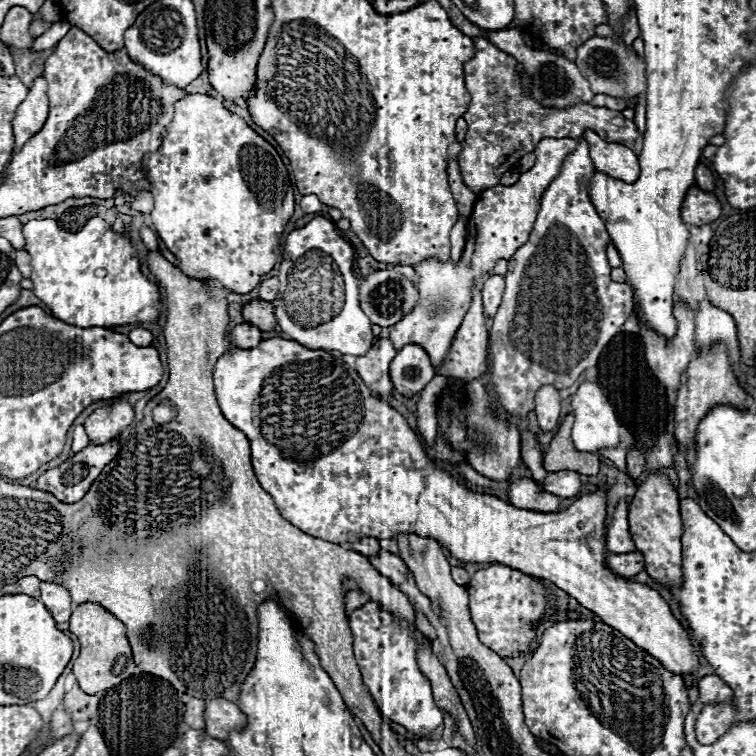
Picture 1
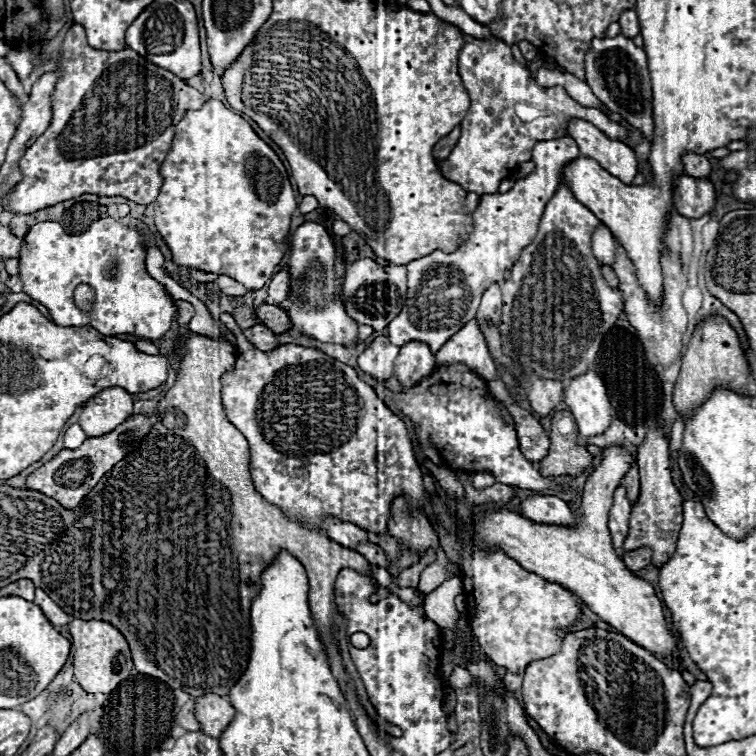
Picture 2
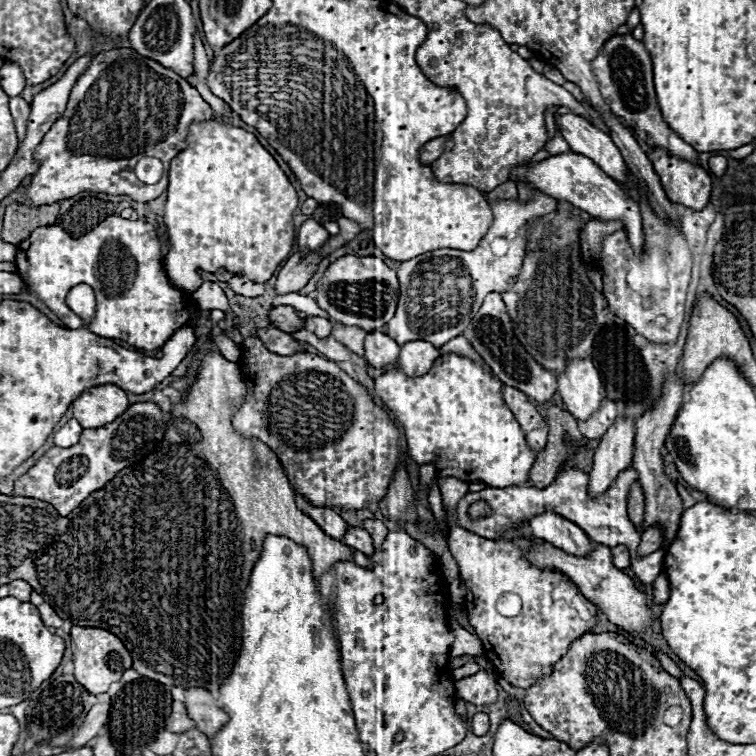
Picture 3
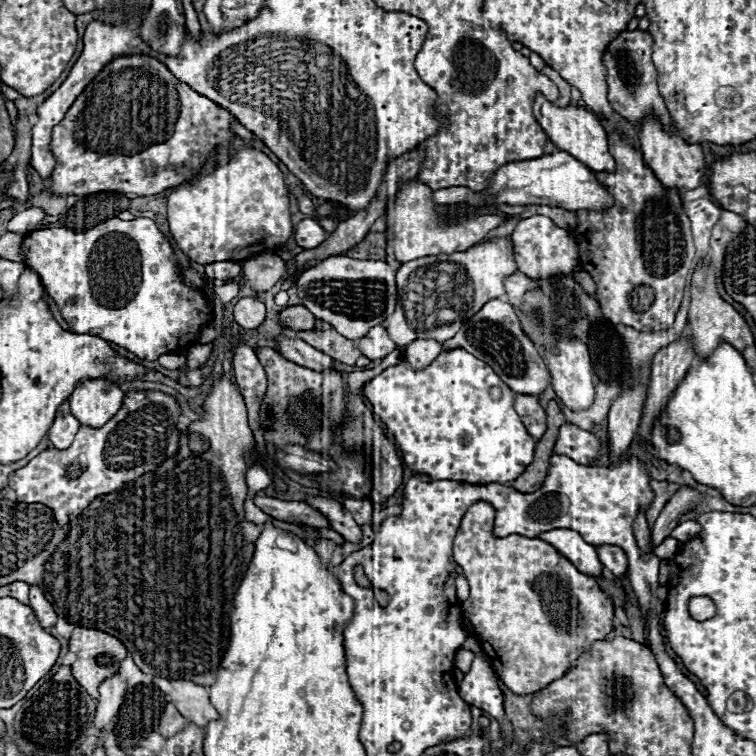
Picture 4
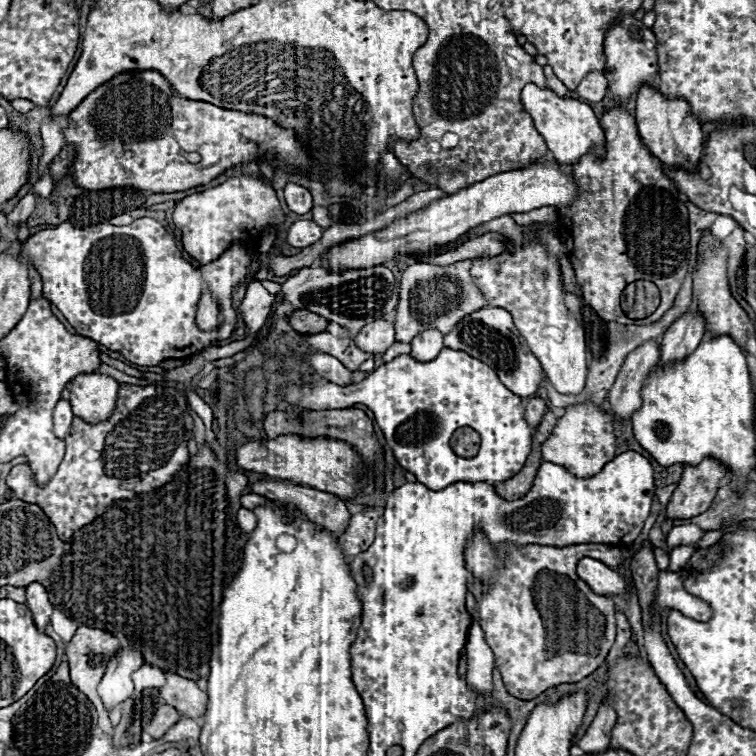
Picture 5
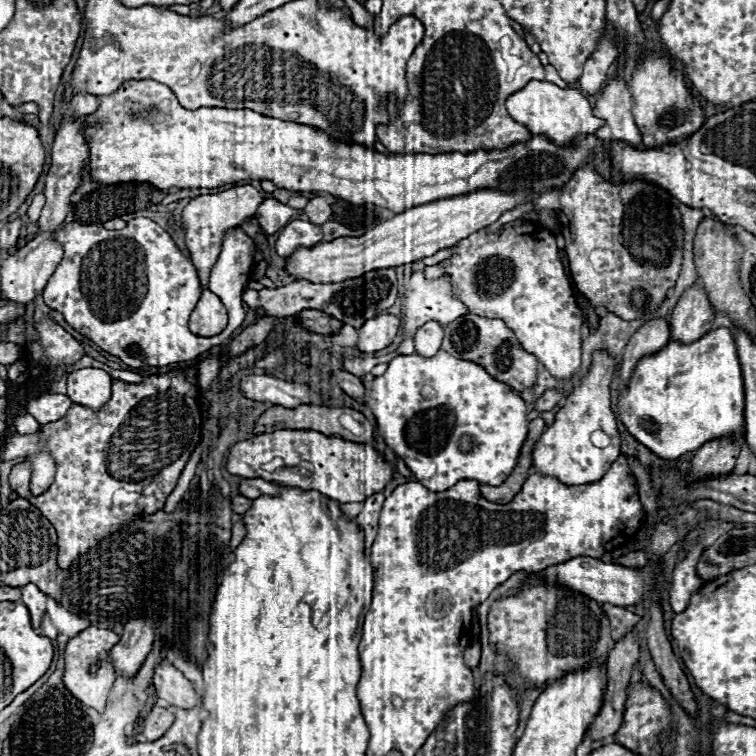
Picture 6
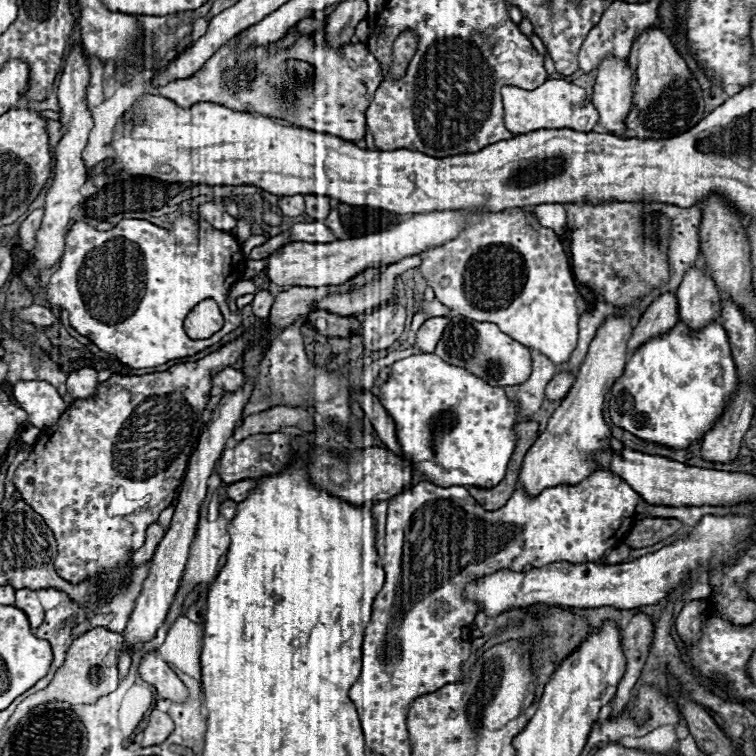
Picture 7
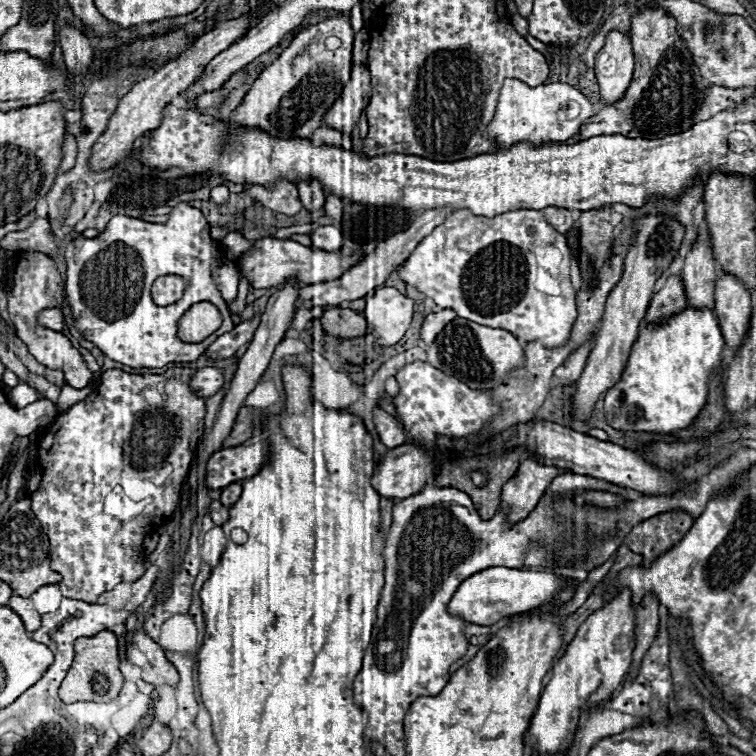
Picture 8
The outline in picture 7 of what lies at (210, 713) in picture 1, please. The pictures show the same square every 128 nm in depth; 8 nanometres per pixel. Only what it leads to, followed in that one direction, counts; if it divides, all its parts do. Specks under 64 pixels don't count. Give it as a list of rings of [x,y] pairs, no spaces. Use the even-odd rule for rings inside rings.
[[[158,652],[144,654],[140,660],[140,666],[138,666],[138,672],[140,672],[142,680],[146,680],[148,684],[152,684],[156,688],[158,696],[178,702],[178,704],[188,700],[188,688],[170,670],[170,666],[162,660],[162,656],[158,656]]]

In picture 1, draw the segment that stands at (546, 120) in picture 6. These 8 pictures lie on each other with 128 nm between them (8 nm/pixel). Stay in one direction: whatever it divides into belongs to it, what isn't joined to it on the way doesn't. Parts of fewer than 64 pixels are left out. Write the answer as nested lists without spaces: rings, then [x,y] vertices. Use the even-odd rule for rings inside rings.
[[[586,130],[584,138],[588,140],[590,158],[598,172],[628,184],[636,182],[636,178],[640,176],[640,166],[638,166],[638,156],[630,148],[626,148],[624,144],[604,142],[592,130]]]

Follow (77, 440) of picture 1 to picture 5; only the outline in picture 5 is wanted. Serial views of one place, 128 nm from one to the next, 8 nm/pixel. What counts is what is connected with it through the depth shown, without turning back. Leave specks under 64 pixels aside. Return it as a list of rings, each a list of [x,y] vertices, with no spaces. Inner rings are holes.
[[[60,400],[60,402],[56,404],[56,408],[54,408],[54,434],[56,434],[56,438],[64,440],[64,438],[68,436],[72,418],[74,418],[74,414],[72,414],[72,410],[70,410],[70,402]]]

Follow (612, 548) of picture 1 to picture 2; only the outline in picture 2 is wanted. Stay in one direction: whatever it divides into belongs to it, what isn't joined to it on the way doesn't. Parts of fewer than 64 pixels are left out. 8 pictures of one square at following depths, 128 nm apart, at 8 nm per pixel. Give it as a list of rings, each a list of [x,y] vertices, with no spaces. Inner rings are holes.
[[[620,486],[614,492],[614,504],[610,508],[610,534],[612,534],[612,542],[614,548],[622,548],[624,546],[624,538],[628,536],[628,514],[630,514],[630,500],[626,496],[624,486]]]

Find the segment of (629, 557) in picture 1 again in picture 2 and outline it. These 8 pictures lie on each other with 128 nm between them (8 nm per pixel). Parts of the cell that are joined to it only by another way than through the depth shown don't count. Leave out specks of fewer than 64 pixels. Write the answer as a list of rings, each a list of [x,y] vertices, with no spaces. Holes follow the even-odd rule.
[[[642,546],[642,548],[636,548],[632,552],[624,552],[620,558],[624,560],[628,570],[636,572],[636,570],[642,570],[642,568],[646,568],[650,564],[650,556],[652,556],[652,550]]]

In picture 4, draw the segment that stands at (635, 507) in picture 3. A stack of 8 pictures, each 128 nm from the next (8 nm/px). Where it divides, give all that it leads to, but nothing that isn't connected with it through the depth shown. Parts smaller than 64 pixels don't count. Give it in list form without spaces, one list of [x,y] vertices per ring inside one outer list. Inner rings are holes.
[[[638,512],[636,518],[634,518],[634,536],[636,536],[638,546],[640,546],[644,552],[652,552],[652,550],[654,550],[654,548],[650,546],[650,528],[648,528],[648,522],[646,522],[644,512]]]

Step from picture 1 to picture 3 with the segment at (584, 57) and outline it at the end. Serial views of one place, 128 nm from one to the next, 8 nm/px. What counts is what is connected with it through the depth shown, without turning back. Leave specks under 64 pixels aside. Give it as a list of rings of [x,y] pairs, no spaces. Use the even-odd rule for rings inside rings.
[[[622,34],[622,36],[612,36],[610,40],[604,42],[602,50],[598,56],[592,60],[592,72],[600,84],[600,94],[604,102],[610,106],[610,110],[620,116],[634,134],[644,140],[650,148],[662,148],[670,156],[678,156],[682,160],[688,160],[692,164],[698,164],[698,152],[686,144],[682,138],[678,138],[668,124],[662,120],[658,102],[656,102],[656,92],[654,92],[654,82],[652,82],[652,62],[650,54],[646,52],[644,44],[632,34]]]

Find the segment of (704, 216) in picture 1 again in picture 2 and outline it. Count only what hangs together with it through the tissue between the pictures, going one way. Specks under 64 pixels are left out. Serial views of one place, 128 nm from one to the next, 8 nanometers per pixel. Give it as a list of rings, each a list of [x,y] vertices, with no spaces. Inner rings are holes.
[[[686,174],[676,178],[674,208],[678,210],[678,214],[682,214],[684,218],[698,220],[704,214],[710,214],[714,210],[714,204],[716,194],[710,180],[700,182],[696,178],[688,178]]]

